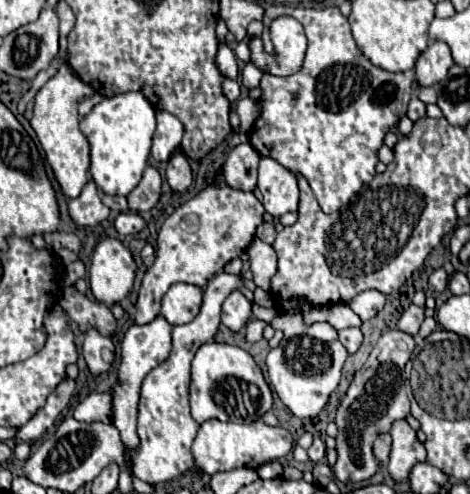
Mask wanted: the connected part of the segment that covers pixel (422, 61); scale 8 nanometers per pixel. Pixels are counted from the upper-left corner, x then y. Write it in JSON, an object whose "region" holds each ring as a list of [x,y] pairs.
{"region":[[[432,41],[428,49],[418,57],[416,63],[416,83],[418,85],[436,85],[444,75],[448,75],[450,67],[454,65],[452,51],[448,51],[446,43]]]}

